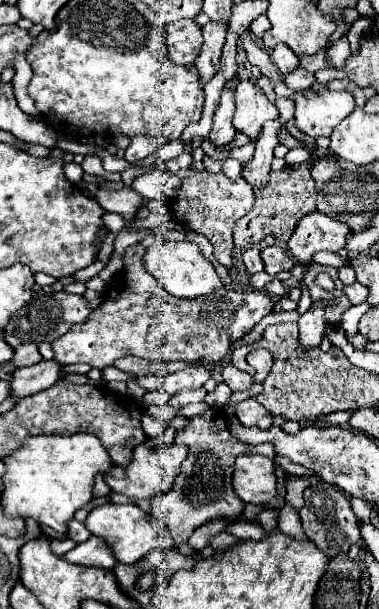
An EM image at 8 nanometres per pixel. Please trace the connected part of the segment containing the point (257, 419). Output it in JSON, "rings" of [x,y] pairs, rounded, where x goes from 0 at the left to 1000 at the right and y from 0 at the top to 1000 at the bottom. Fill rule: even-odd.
{"rings":[[[654,654],[644,660],[628,660],[623,663],[623,686],[644,700],[686,700],[686,703],[718,700],[718,680],[675,654]]]}

